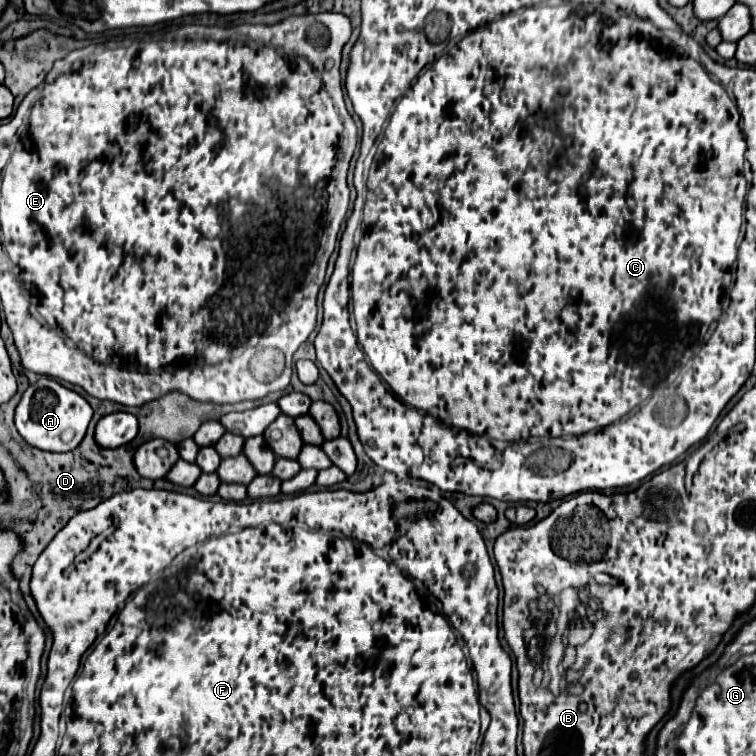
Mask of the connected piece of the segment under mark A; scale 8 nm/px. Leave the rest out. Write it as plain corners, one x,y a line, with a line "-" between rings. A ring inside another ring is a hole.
44,376
22,394
16,406
14,422
20,436
30,446
46,450
46,452
68,452
82,442
90,418
92,418
92,408
80,394

